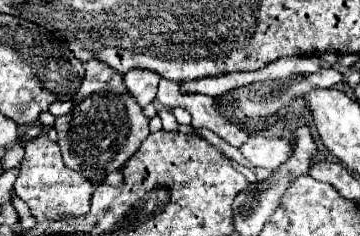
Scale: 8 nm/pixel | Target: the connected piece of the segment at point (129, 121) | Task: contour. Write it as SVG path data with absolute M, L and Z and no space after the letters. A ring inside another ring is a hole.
M97 59L86 62L84 69L85 77L75 94L73 108L69 114L55 120L55 130L59 132L57 142L61 146L65 166L91 182L103 184L105 176L121 170L149 136L149 118L125 88L119 72Z

